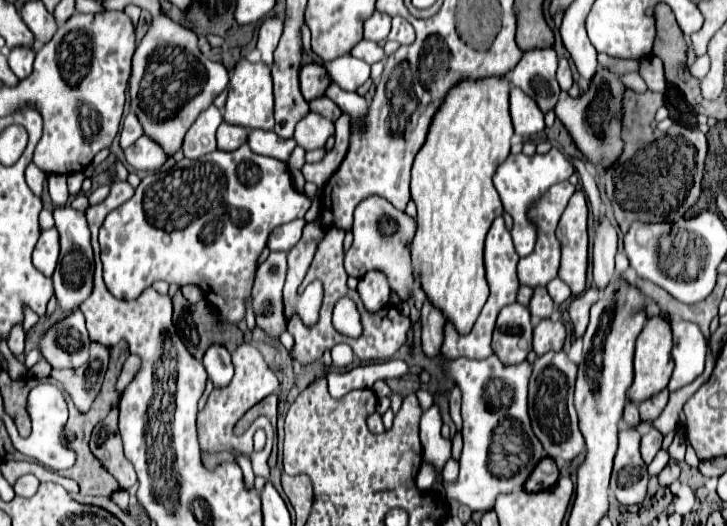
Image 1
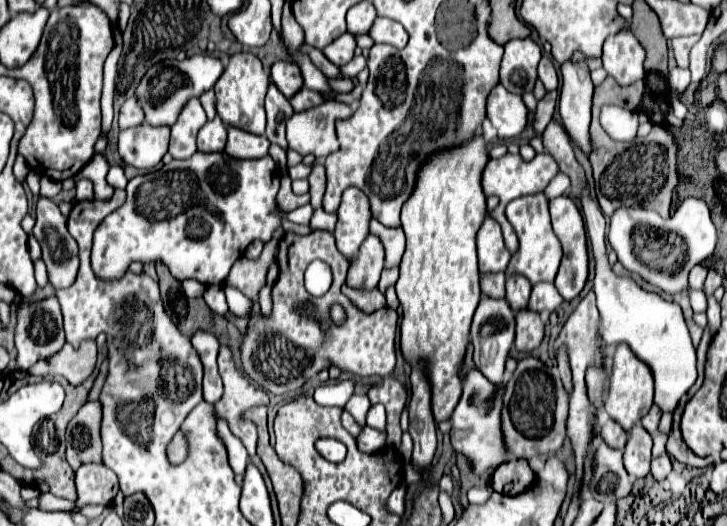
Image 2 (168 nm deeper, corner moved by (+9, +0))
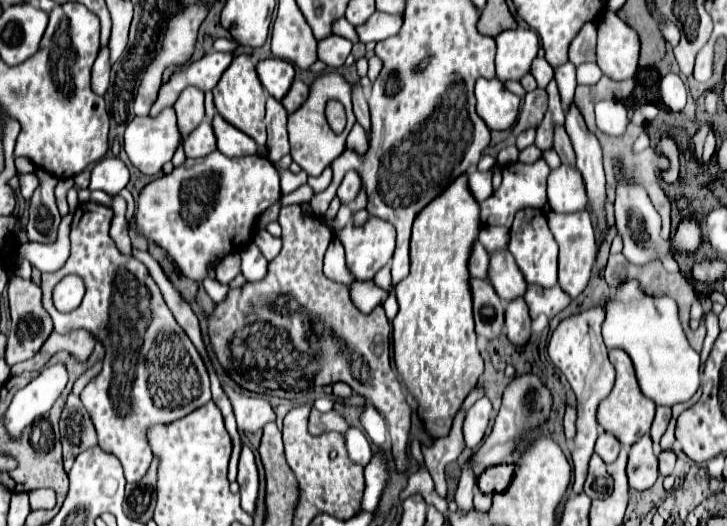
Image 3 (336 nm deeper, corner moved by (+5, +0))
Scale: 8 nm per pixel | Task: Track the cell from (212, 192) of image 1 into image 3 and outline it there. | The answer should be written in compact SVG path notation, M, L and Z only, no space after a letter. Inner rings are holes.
M212 151L200 159L186 159L184 165L176 167L170 175L148 183L138 199L134 225L148 241L154 241L168 251L182 275L202 281L208 275L208 263L218 263L228 251L240 251L252 239L252 225L280 197L280 173L266 157L226 157L220 151Z

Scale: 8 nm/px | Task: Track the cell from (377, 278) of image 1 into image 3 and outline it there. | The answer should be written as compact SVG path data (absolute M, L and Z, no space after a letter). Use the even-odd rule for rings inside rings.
M370 217L358 229L340 229L336 237L346 249L346 263L358 281L370 281L392 259L396 231L392 223Z

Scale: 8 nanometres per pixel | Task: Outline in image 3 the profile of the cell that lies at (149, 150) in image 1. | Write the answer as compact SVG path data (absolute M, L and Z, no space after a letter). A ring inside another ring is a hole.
M166 107L158 117L134 117L124 133L124 149L132 165L144 175L156 175L162 171L162 165L172 159L176 149L180 147L180 131L176 125L176 113L172 107Z

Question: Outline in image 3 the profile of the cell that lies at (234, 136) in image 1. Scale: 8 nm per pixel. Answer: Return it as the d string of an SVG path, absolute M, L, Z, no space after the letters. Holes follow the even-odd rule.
M202 121L186 139L184 139L184 153L186 157L204 157L216 149L216 139L212 135L210 121Z

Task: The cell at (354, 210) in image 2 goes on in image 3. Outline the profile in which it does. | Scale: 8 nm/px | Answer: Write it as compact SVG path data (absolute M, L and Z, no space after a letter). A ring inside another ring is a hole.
M348 171L338 187L338 197L342 203L350 203L356 199L358 191L362 187L362 181L360 181L360 175L356 171Z

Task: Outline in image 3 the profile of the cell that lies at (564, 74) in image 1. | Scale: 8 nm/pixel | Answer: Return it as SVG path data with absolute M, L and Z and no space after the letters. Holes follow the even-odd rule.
M536 57L536 59L532 61L530 73L534 75L538 87L542 87L542 89L544 89L544 87L548 85L548 81L554 77L554 69L548 65L548 61L546 61L544 57Z

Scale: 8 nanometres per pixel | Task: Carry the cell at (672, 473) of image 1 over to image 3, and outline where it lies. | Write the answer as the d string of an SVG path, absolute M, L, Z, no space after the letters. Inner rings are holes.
M671 450L663 451L658 455L658 468L661 476L667 477L672 474L676 459L675 453Z

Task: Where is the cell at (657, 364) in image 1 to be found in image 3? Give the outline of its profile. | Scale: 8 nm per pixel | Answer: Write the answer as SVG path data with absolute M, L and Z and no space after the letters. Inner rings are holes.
M610 349L608 359L616 369L616 383L614 383L614 389L610 391L610 395L600 401L598 411L596 411L596 419L598 419L598 425L602 427L602 431L614 435L622 445L630 447L650 429L656 405L650 399L644 399L644 395L640 395L640 387L638 387L636 375L634 375L634 365L632 365L632 359L628 357L626 351Z

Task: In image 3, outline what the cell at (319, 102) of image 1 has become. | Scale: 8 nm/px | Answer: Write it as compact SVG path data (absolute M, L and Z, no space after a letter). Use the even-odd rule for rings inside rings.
M294 81L290 91L284 95L284 99L280 103L284 105L284 109L288 113L294 113L304 103L306 97L308 97L308 85L304 85L302 81Z

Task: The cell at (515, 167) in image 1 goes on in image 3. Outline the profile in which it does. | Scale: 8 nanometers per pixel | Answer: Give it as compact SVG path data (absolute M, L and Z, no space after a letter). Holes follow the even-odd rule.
M538 159L530 165L526 163L512 163L512 165L504 165L502 167L502 185L498 187L498 191L494 191L488 199L484 199L480 203L480 221L484 225L502 225L508 227L512 225L514 215L520 209L544 209L546 205L546 177L550 173L550 167L544 159Z

